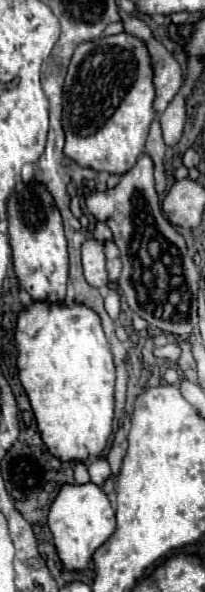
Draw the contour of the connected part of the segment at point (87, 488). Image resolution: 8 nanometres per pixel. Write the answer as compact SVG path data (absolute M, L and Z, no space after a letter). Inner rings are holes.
M91 482L83 484L83 486L65 484L61 488L59 496L55 498L55 502L51 504L47 524L53 534L55 548L57 548L57 554L59 554L63 568L69 572L73 572L73 570L83 572L93 564L95 550L99 546L103 546L107 542L107 538L113 534L115 512L103 492L103 488L99 488Z

